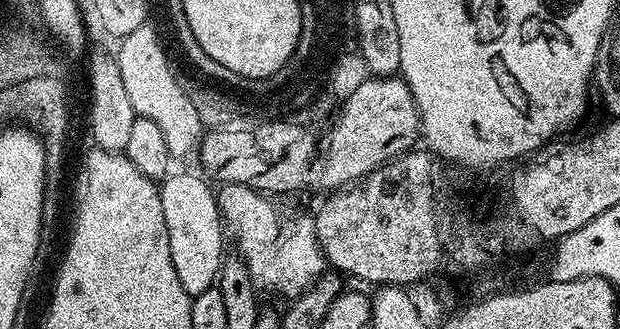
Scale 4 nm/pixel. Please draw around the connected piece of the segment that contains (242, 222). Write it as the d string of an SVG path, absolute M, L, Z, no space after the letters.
M224 184L218 190L217 200L226 232L235 236L238 256L246 263L249 275L260 290L268 289L286 299L294 299L323 276L325 258L315 234L314 216L299 213L296 217L282 217L271 202L274 200L244 185Z

